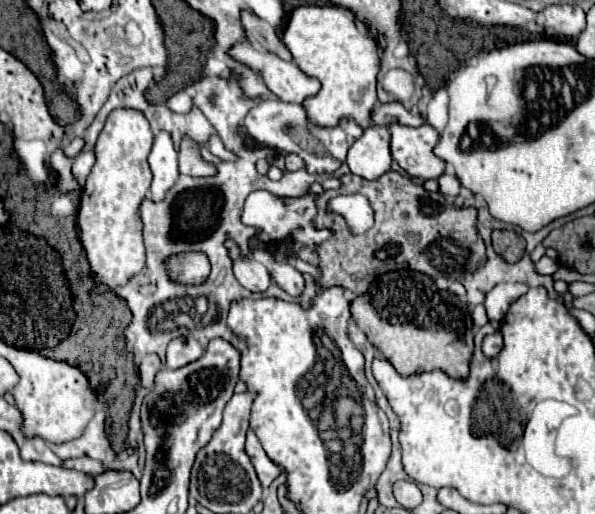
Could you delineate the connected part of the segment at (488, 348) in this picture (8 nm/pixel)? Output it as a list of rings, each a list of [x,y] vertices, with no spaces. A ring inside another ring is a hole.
[[[493,333],[493,335],[487,335],[483,339],[483,353],[485,353],[485,357],[489,357],[489,359],[497,357],[501,353],[501,349],[503,349],[501,333]]]

